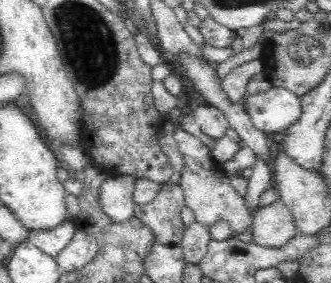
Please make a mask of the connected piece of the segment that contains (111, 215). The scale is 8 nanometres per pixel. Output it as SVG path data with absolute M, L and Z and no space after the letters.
M109 175L100 184L100 208L112 223L124 223L133 217L133 211L137 206L133 199L136 181L138 179L131 175Z

